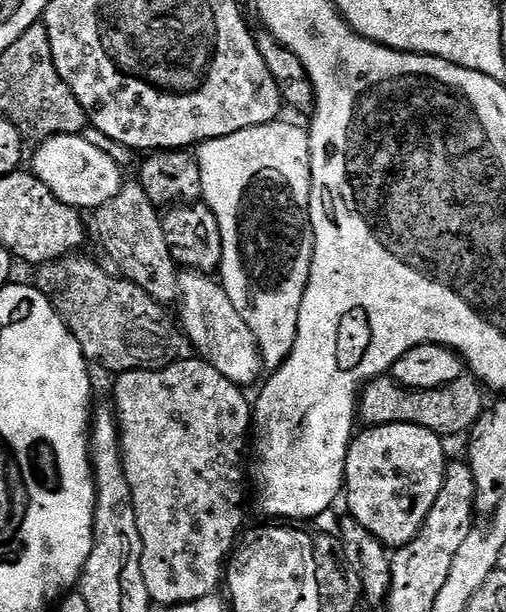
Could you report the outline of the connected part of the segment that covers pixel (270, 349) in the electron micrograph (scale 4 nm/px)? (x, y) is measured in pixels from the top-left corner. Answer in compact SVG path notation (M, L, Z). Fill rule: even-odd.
M284 123L238 130L238 134L207 140L198 148L204 178L202 196L215 210L224 234L224 262L218 269L219 275L229 294L238 297L246 309L248 325L260 343L263 363L272 370L288 359L296 344L300 311L316 253L316 235L312 229L312 141L309 133L304 133L298 125Z

